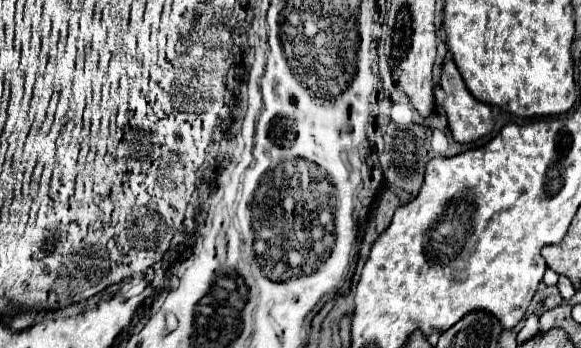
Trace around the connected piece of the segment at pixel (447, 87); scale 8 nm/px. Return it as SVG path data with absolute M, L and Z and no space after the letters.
M452 58L444 64L442 88L446 92L444 110L448 114L448 126L456 142L472 142L492 132L494 118L490 106L472 96Z

